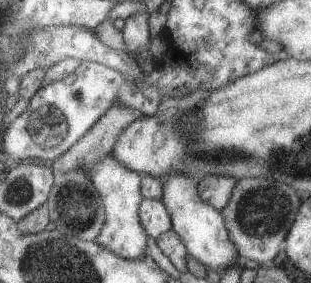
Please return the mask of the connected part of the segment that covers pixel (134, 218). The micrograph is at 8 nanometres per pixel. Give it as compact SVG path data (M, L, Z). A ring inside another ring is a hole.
M113 151L92 167L90 178L102 193L108 211L108 220L98 242L129 259L142 258L149 252L150 237L142 222L142 203L146 198L142 190L144 175L127 167Z

